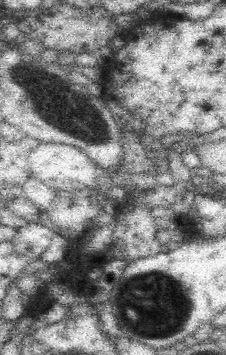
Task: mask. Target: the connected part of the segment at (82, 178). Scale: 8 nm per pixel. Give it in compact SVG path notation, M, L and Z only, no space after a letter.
M43 143L29 154L33 177L53 190L72 192L85 187L96 190L100 169L89 156L75 146L61 143Z

